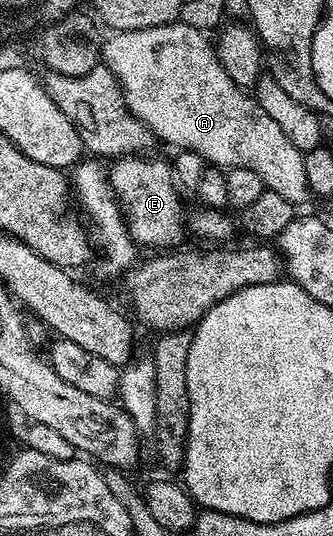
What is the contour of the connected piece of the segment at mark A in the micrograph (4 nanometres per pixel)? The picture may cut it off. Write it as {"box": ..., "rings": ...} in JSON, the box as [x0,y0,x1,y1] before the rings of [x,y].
{"box":[101,21,313,208],"rings":[[[174,21],[157,28],[141,28],[140,30],[120,30],[110,35],[112,38],[102,43],[101,58],[107,67],[113,72],[113,76],[119,81],[119,86],[123,90],[123,98],[127,101],[127,107],[133,112],[133,116],[137,116],[146,124],[155,135],[160,143],[168,142],[169,145],[175,146],[179,150],[192,150],[202,155],[203,161],[220,168],[253,168],[253,172],[257,172],[263,178],[266,189],[285,196],[285,200],[289,200],[297,208],[302,207],[302,202],[312,201],[313,195],[309,188],[309,179],[305,176],[305,160],[303,159],[304,151],[297,148],[297,144],[293,144],[293,140],[289,140],[289,136],[285,136],[285,132],[281,132],[278,124],[266,114],[265,108],[261,108],[261,104],[253,97],[244,87],[238,86],[229,76],[229,72],[225,70],[219,59],[216,47],[213,45],[204,31],[197,28],[189,28],[184,22]]]}

